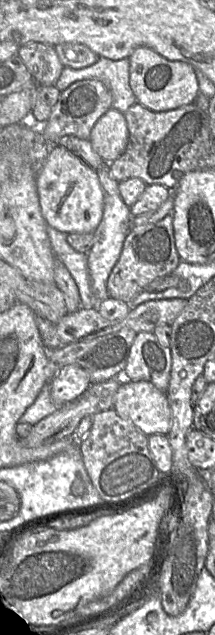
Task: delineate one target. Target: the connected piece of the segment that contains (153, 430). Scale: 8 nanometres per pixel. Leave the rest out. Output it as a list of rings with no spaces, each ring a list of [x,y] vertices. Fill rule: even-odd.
[[[123,374],[117,378],[121,384],[114,398],[113,410],[147,437],[155,434],[167,436],[171,428],[171,411],[166,393],[147,381],[124,381]]]

